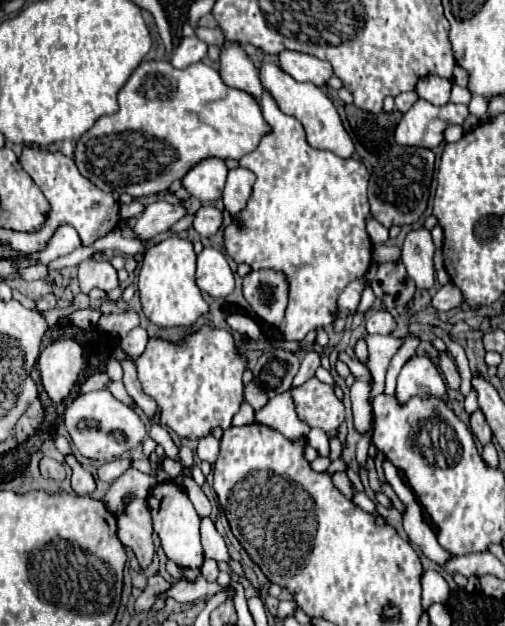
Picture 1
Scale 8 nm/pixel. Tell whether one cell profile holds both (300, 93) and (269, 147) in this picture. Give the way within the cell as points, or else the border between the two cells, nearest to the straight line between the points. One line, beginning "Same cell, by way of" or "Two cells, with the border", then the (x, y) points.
Two cells, with the border (264, 91), (267, 91), (273, 97), (277, 107), (285, 115), (295, 117), (295, 119), (298, 119), (303, 124), (307, 143), (313, 149), (330, 151)

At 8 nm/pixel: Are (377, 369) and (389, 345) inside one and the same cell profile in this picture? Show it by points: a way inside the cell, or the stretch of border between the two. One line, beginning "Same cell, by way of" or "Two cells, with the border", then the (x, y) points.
Same cell, by way of (381, 357)

